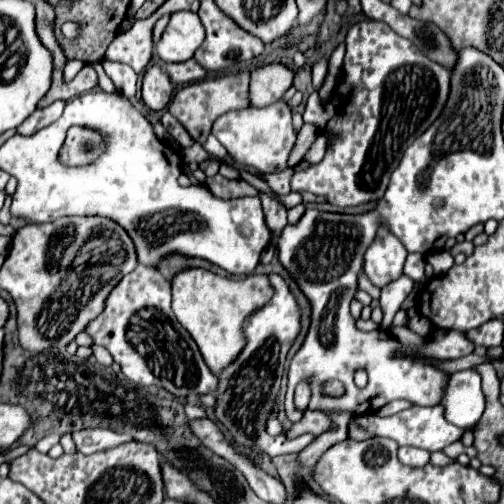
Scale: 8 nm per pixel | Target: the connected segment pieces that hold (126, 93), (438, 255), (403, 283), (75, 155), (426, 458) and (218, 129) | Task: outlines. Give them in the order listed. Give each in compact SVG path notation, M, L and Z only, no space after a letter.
M102 60L102 66L104 66L104 72L108 74L108 78L114 82L118 94L122 94L124 98L134 98L136 82L138 82L136 72L130 66L120 64L120 62Z
M438 250L438 252L430 252L426 256L426 262L432 264L436 276L442 276L454 266L454 256L450 252L446 252L446 250Z
M402 274L398 280L394 280L382 288L380 308L384 310L384 306L400 306L406 300L406 296L412 292L412 288L414 288L414 280Z
M72 126L60 152L60 160L64 164L86 164L88 160L100 156L102 150L104 144L100 144L100 136L96 136L96 132Z
M400 448L398 458L406 466L426 466L430 462L430 452L422 448Z
M276 102L264 108L242 108L230 110L214 122L211 133L228 150L228 156L240 166L252 166L260 174L270 174L286 168L288 154L296 142L296 132L292 128L292 112L284 102Z

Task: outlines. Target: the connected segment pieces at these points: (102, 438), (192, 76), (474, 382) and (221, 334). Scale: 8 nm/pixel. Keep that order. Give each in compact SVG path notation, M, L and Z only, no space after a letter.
M84 428L72 434L76 450L80 454L94 454L94 452L104 452L110 448L116 448L120 444L130 442L132 438L126 434L118 434L110 428Z
M186 60L180 64L166 64L166 70L174 84L192 84L206 76L206 70L196 60Z
M462 370L452 374L446 396L442 400L442 404L446 406L446 416L452 424L470 428L482 418L486 400L480 382L482 378L476 370Z
M192 268L180 272L172 280L172 310L178 322L192 334L204 356L204 362L214 374L220 374L224 368L228 368L244 350L244 320L266 302L270 302L272 296L274 288L266 274L250 274L242 280L234 280L202 268Z

